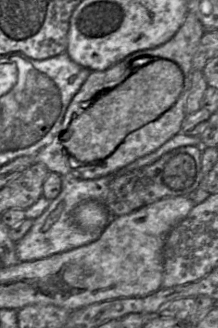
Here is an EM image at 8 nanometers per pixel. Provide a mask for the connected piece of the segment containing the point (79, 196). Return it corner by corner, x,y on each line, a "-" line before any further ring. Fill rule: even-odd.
178,133
169,141
163,144
154,152
145,155
129,165
107,175
92,180
84,180
76,178
70,174
61,176
62,188
60,194
52,201
41,196
38,201
25,211
26,218
34,220
31,230
16,243
16,253
19,262
34,261
49,257
53,254
70,251
72,249
87,245
96,241
104,229
96,229
85,231
81,229
73,219
74,209
82,202
95,200
105,203
105,198
108,194
109,185
114,179
134,171
138,168
156,162
164,154
183,146
200,146
201,139
199,136
188,136
183,133

